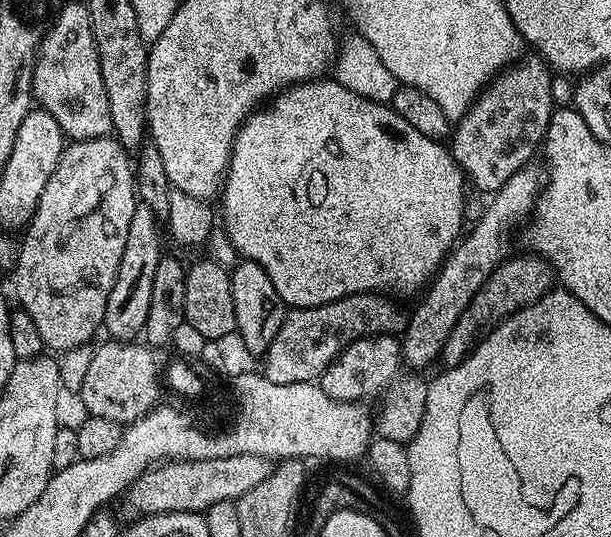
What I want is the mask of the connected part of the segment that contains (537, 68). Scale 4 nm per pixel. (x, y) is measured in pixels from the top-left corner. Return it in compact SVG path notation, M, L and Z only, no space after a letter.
M527 55L504 68L479 92L449 136L451 156L457 166L461 166L463 175L474 187L476 184L486 194L494 194L517 170L528 167L531 155L540 151L543 135L547 133L553 111L553 72L542 56Z

